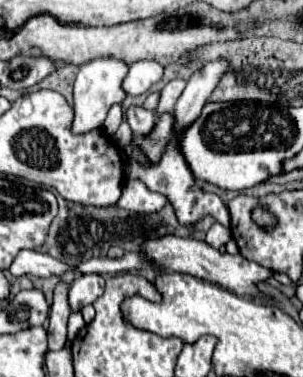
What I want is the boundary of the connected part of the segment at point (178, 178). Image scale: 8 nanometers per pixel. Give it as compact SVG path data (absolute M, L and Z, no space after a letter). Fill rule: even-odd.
M170 146L170 150L166 150L166 154L162 156L162 162L158 166L150 166L144 168L142 164L130 160L124 166L124 176L128 180L140 180L146 184L148 190L160 192L164 196L168 196L170 204L176 210L176 216L180 220L180 224L196 224L202 216L210 214L214 218L218 218L218 222L223 226L230 227L230 214L227 206L224 204L216 194L206 194L198 182L194 180L194 176L190 174L190 168L186 166L186 160L182 158L182 154L178 154L178 146Z

